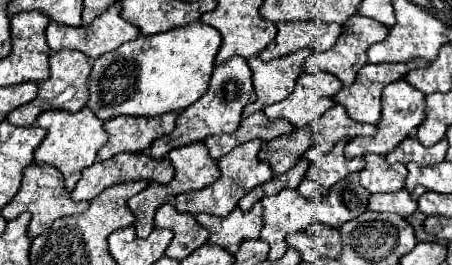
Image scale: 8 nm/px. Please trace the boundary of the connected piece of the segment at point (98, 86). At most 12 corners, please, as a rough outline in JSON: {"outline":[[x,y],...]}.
{"outline":[[201,22],[93,62],[103,122],[183,112],[207,92],[219,32]]}

